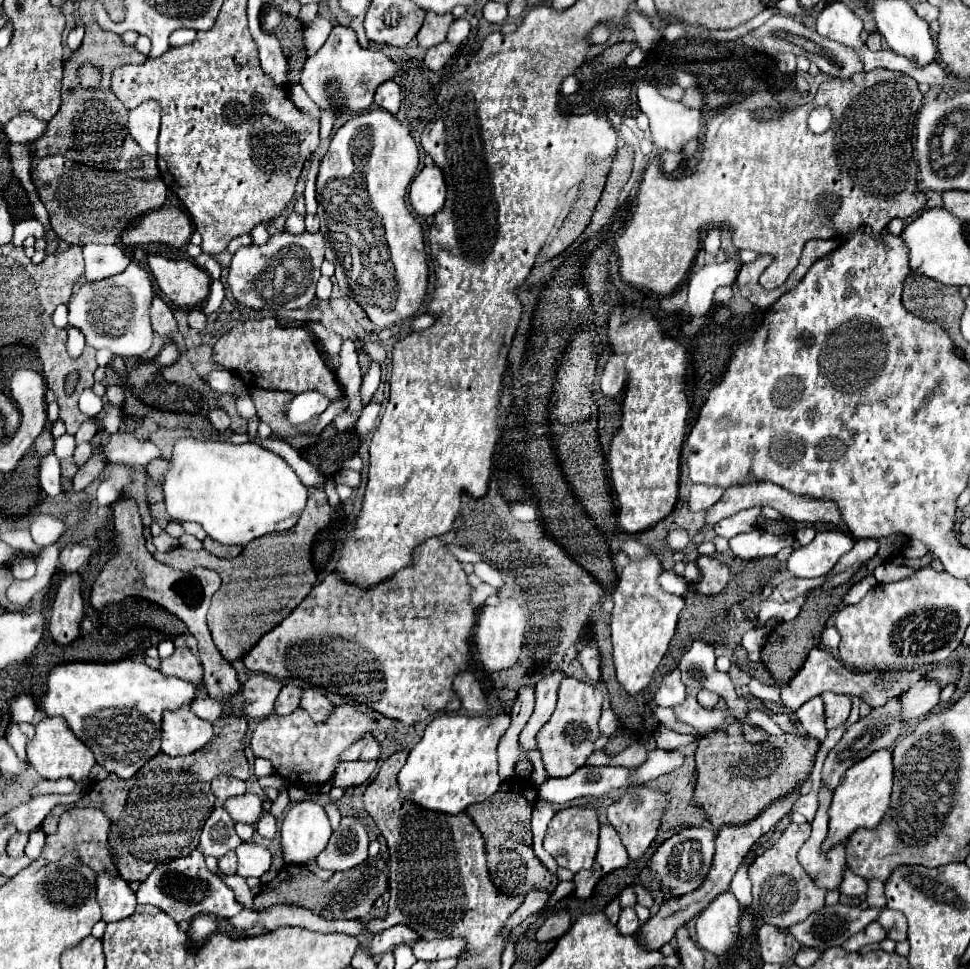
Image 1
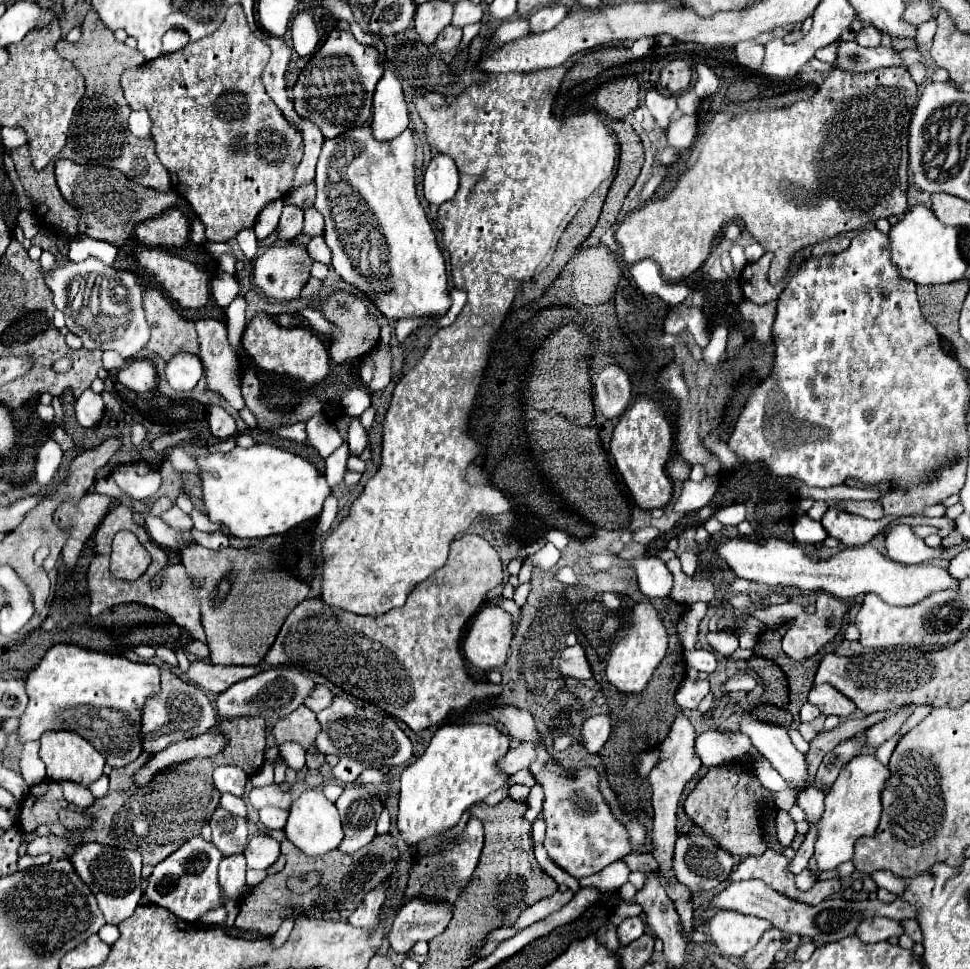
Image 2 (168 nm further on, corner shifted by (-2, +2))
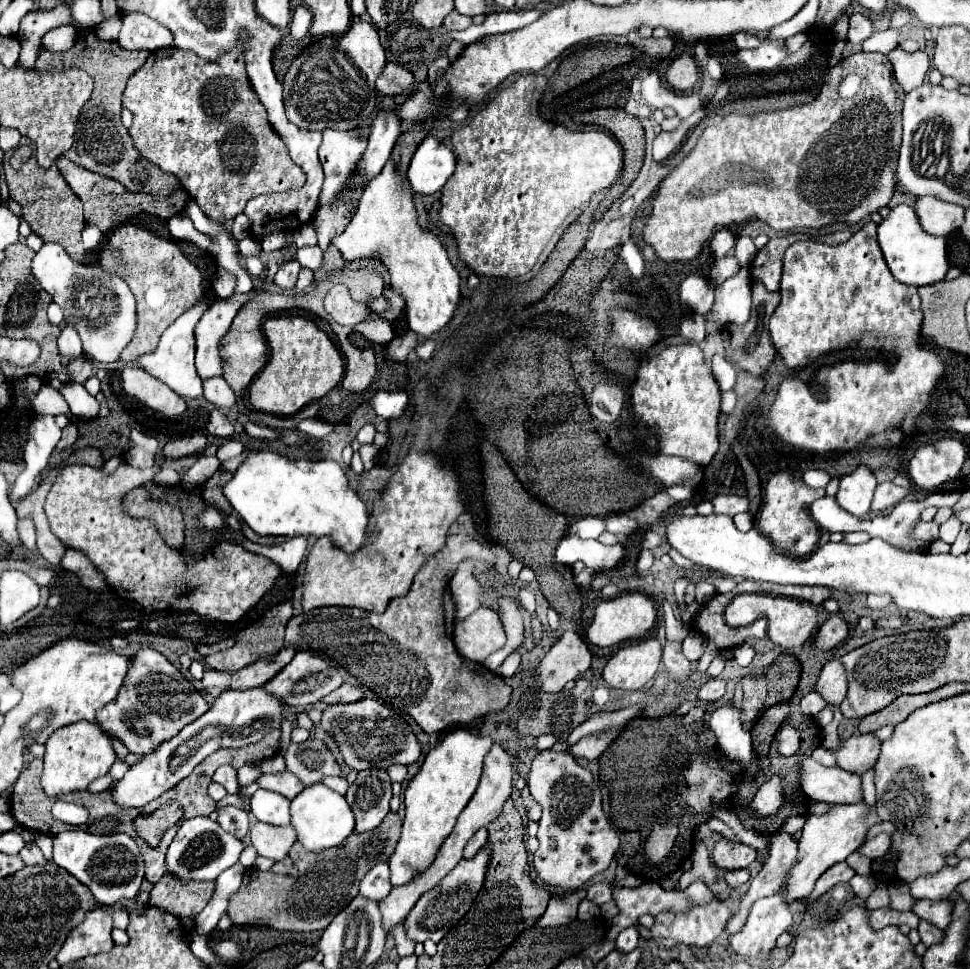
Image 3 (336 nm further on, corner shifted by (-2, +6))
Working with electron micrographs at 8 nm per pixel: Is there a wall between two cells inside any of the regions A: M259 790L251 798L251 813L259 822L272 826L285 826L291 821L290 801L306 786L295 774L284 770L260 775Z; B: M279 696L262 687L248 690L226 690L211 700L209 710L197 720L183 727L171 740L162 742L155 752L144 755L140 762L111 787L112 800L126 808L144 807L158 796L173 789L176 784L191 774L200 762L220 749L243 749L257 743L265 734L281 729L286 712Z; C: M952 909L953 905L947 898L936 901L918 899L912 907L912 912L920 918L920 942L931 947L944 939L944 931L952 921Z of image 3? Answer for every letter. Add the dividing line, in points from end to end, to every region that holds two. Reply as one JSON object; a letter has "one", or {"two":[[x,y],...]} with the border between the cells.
{"A":{"two":[[259,787],[276,791],[290,800]]},"B":"one","C":{"two":[[920,919],[926,919],[934,923],[943,931]]}}

